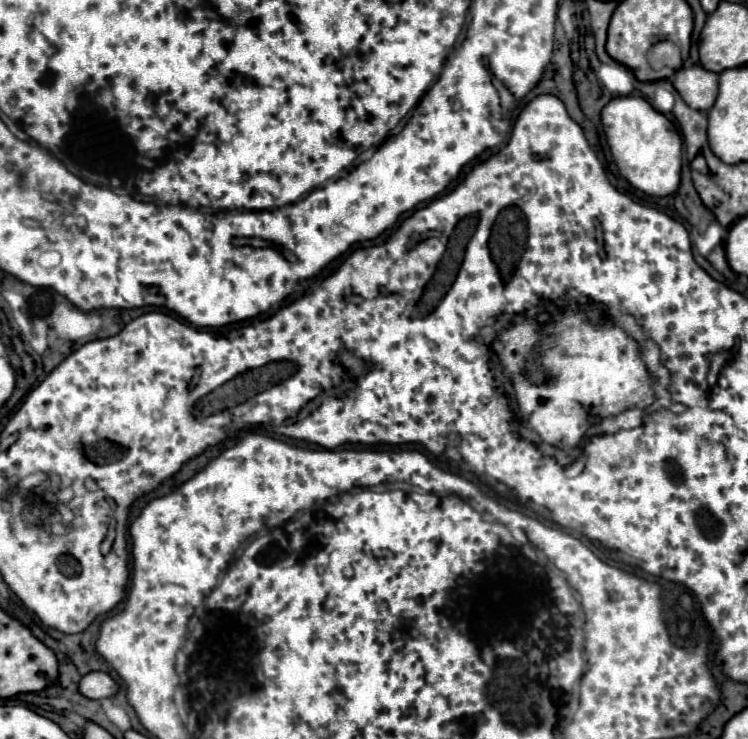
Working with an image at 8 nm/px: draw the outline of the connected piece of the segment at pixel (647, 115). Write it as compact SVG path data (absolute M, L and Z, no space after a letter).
M619 96L613 98L601 112L601 122L607 134L607 142L615 164L625 180L649 194L669 196L679 188L681 180L681 136L675 126L657 112L645 98Z

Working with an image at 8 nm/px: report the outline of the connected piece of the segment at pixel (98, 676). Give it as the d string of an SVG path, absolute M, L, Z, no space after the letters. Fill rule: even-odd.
M89 672L79 682L79 692L91 700L111 698L117 692L115 680L105 672Z

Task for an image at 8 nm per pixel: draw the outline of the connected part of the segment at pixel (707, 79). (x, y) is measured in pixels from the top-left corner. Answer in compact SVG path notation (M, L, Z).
M687 66L675 72L673 86L687 106L707 112L717 98L719 76L703 70L703 66Z

